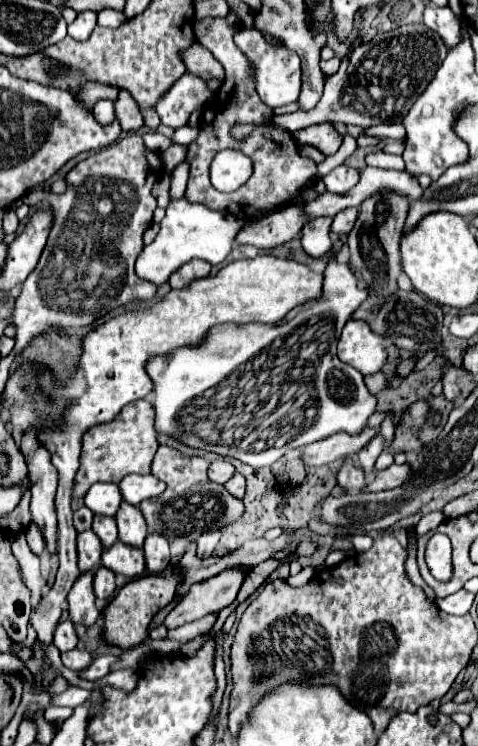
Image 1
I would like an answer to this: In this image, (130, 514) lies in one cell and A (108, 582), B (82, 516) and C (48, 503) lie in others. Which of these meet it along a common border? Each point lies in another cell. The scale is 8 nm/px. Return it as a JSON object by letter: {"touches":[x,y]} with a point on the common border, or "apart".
{"A":"apart","B":"apart","C":"apart"}

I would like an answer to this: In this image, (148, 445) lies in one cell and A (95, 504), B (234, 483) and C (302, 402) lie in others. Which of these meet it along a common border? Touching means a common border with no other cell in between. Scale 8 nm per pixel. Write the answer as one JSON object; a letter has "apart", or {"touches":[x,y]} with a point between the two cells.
{"A":{"touches":[97,482]},"B":"apart","C":{"touches":[154,415]}}

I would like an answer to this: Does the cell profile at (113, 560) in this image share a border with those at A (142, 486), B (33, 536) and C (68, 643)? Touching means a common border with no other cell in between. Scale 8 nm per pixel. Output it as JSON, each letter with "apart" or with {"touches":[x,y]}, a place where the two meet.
{"A":"apart","B":"apart","C":"apart"}

